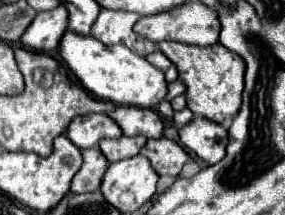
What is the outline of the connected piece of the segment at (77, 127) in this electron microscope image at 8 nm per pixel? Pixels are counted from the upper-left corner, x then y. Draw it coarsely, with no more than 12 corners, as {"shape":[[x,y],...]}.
{"shape":[[81,115],[65,135],[77,147],[97,145],[105,137],[121,137],[113,119]]}

